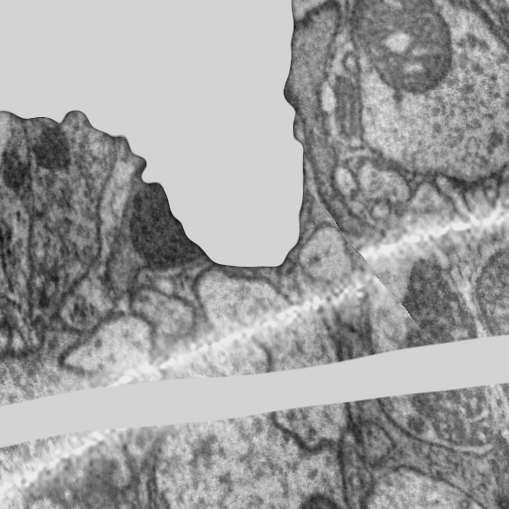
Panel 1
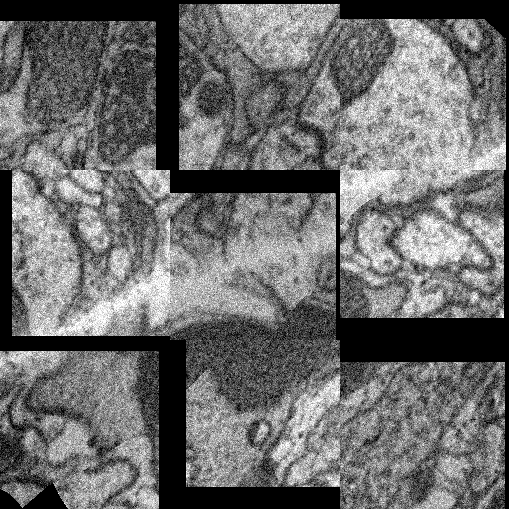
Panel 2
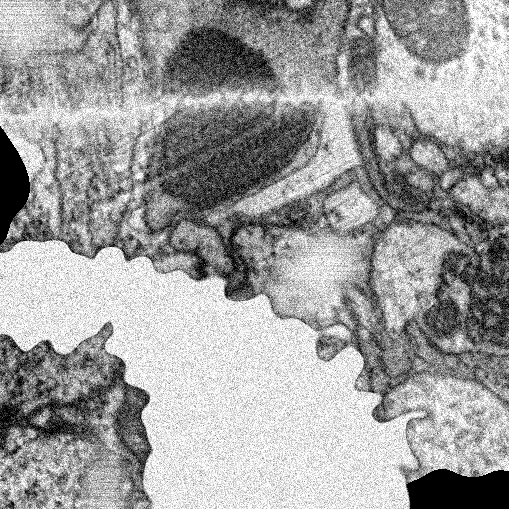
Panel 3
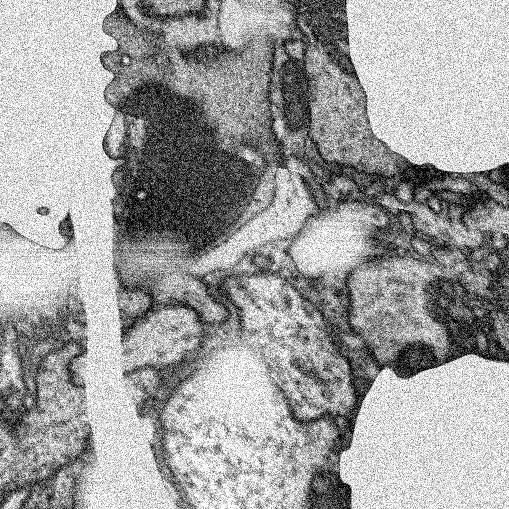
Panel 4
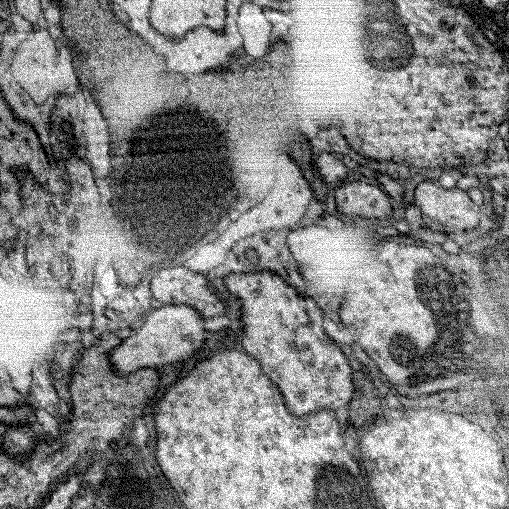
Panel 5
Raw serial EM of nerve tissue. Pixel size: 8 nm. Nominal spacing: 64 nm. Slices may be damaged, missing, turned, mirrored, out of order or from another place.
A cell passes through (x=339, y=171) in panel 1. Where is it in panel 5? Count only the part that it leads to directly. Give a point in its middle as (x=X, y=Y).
(x=332, y=170)

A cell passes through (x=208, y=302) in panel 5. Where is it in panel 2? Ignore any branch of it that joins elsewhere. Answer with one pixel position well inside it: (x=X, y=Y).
(x=373, y=229)

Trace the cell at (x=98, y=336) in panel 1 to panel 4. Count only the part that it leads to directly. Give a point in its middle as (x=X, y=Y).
(x=159, y=341)

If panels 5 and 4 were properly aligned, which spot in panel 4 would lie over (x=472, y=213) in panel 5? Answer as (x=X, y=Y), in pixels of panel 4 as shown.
(x=475, y=236)

